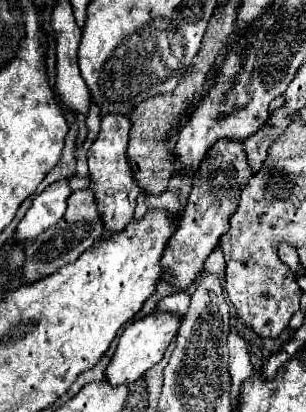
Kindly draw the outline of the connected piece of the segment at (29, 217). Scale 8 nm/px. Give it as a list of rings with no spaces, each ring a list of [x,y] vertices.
[[[58,180],[50,184],[44,192],[40,192],[34,200],[22,222],[16,230],[16,242],[34,240],[38,234],[46,230],[46,226],[56,224],[66,212],[66,200],[72,194],[68,188],[68,180]]]

